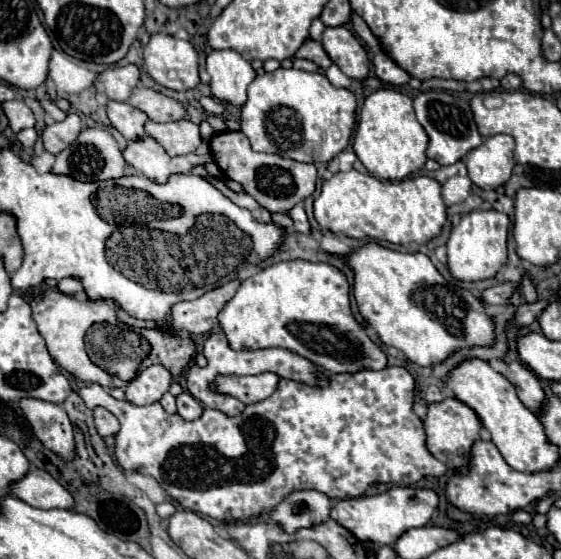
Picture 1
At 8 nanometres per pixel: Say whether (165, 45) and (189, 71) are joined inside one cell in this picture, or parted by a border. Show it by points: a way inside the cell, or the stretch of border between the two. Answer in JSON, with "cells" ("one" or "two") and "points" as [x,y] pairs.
{"cells":"one","points":[[176,64]]}

